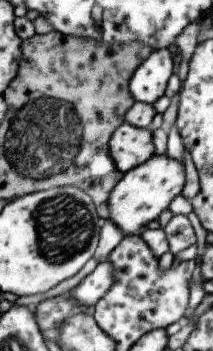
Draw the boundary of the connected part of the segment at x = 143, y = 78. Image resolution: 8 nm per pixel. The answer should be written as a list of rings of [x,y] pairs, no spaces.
[[[168,48],[152,51],[132,75],[129,82],[130,94],[135,101],[153,105],[164,95],[166,83],[172,74],[174,66]]]

